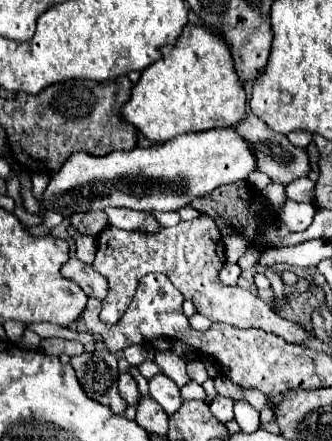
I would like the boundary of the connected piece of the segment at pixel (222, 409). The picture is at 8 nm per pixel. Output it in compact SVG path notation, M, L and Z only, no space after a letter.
M216 395L210 403L210 411L214 413L216 419L220 419L222 423L228 423L234 419L234 413L232 413L232 405L234 405L234 399L230 397L222 397L222 395Z

